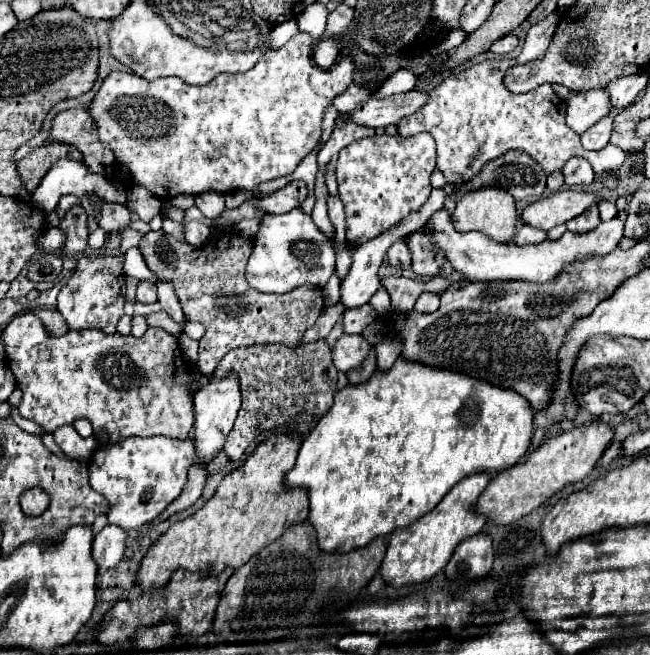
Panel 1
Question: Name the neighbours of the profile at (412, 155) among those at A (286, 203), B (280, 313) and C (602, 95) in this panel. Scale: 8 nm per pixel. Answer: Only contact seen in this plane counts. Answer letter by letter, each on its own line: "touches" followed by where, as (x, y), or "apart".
A: apart
B: apart
C: apart

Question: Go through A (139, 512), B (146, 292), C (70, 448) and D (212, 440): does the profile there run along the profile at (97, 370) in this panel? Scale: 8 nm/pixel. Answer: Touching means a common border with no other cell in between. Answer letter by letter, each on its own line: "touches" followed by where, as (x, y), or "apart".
A: touches (150, 435)
B: apart
C: touches (61, 426)
D: touches (194, 414)

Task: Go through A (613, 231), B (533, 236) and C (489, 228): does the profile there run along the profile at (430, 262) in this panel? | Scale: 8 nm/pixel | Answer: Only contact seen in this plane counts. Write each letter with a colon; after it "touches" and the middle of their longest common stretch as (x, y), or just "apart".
A: touches (440, 247)
B: apart
C: apart

